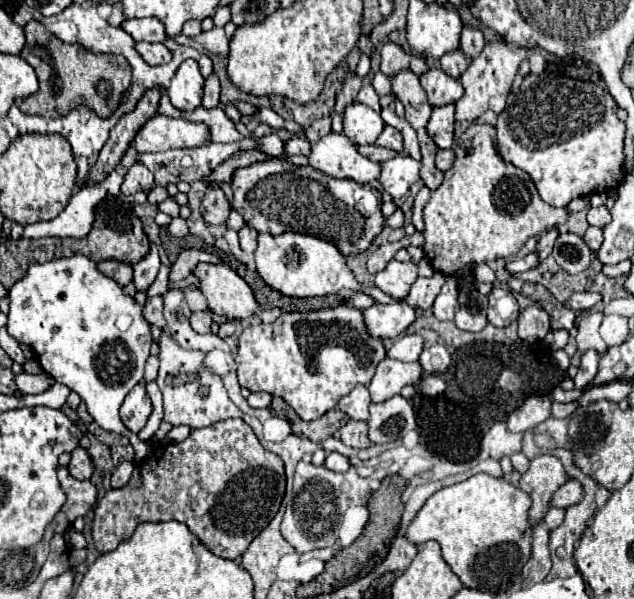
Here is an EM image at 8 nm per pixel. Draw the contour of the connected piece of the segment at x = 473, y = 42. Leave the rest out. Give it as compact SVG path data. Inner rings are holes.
M466 26L460 34L460 50L468 56L468 58L474 58L482 52L484 48L484 38L482 38L482 32L476 30L476 28L470 28Z

